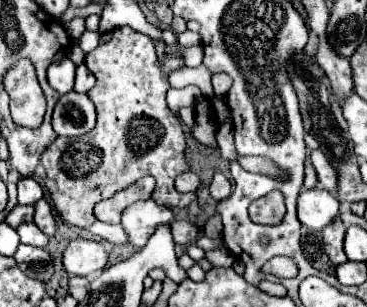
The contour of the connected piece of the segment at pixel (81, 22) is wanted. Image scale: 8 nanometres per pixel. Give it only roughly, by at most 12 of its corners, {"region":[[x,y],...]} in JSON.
{"region":[[78,17],[65,24],[75,42],[85,31],[85,19]]}

